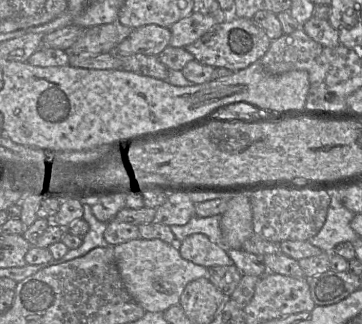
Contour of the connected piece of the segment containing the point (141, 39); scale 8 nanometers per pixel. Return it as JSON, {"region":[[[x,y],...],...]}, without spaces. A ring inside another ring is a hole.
{"region":[[[155,24],[133,29],[111,53],[119,57],[133,54],[158,56],[167,46],[170,46],[171,31]]]}

